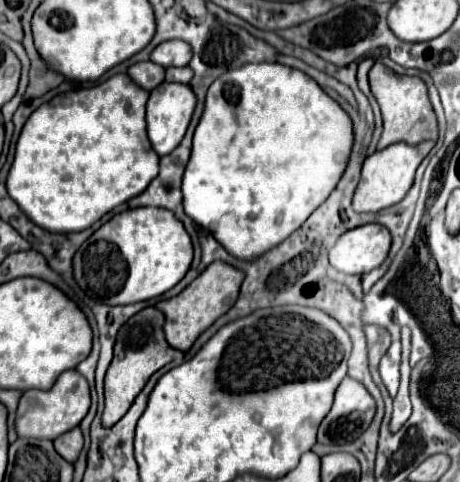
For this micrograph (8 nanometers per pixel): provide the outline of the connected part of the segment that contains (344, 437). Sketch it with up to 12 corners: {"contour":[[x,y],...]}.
{"contour":[[345,378],[317,434],[347,444],[367,430],[375,400]]}

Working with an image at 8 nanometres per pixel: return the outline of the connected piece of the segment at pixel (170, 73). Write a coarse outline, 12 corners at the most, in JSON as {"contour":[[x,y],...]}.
{"contour":[[167,68],[165,80],[187,84],[191,68]]}

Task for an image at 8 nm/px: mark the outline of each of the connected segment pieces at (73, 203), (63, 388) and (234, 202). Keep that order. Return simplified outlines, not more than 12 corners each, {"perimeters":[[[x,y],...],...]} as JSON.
{"perimeters":[[[127,74],[41,104],[9,196],[81,232],[159,172]],[[65,370],[51,390],[25,390],[19,438],[49,438],[79,426],[89,386]],[[313,78],[209,86],[183,210],[235,258],[337,186],[353,128]]]}

